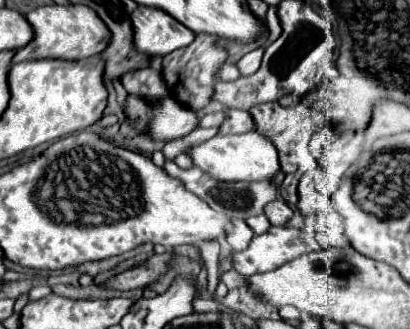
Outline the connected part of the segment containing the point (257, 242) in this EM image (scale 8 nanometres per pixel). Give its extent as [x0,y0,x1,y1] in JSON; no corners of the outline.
[234,225,316,277]

